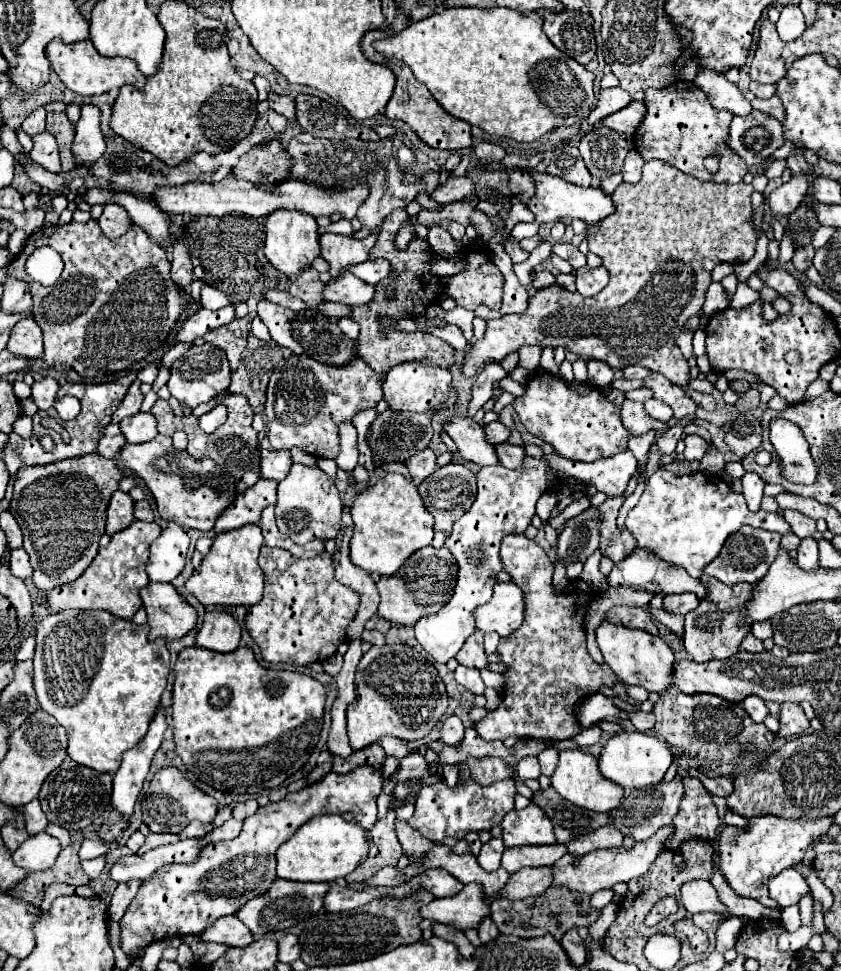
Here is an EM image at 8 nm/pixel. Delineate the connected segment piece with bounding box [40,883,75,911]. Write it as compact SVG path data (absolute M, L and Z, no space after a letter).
M52 883L48 889L46 889L46 893L44 893L44 901L42 901L42 905L40 905L40 909L44 911L48 911L50 907L52 907L52 901L56 899L56 897L72 895L75 893L75 887L71 885L64 885L64 883Z

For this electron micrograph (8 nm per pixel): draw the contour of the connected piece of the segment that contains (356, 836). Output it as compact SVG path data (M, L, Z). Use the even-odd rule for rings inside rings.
M318 815L312 821L306 821L286 843L276 851L278 877L288 881L336 881L352 873L368 855L366 831L344 821L340 815Z

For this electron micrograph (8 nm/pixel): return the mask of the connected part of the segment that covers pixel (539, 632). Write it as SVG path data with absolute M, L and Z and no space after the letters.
M522 533L506 535L502 539L500 557L504 561L504 571L510 573L512 581L526 595L526 611L524 623L512 635L500 639L496 649L502 663L508 665L508 671L504 673L506 685L502 703L474 729L484 741L504 741L506 737L544 741L570 739L580 729L574 715L578 699L598 693L601 686L612 688L616 682L616 675L608 665L594 663L586 649L584 615L590 597L584 593L580 599L556 595L552 589L554 563L540 545Z

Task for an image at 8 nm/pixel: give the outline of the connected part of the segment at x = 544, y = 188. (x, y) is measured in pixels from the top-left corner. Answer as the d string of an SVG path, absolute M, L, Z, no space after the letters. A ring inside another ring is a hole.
M532 171L532 177L536 183L536 195L532 197L532 203L528 203L526 207L536 215L538 223L554 223L558 219L582 219L588 225L594 225L614 211L610 195L606 195L600 187L576 187L556 175L538 171Z

